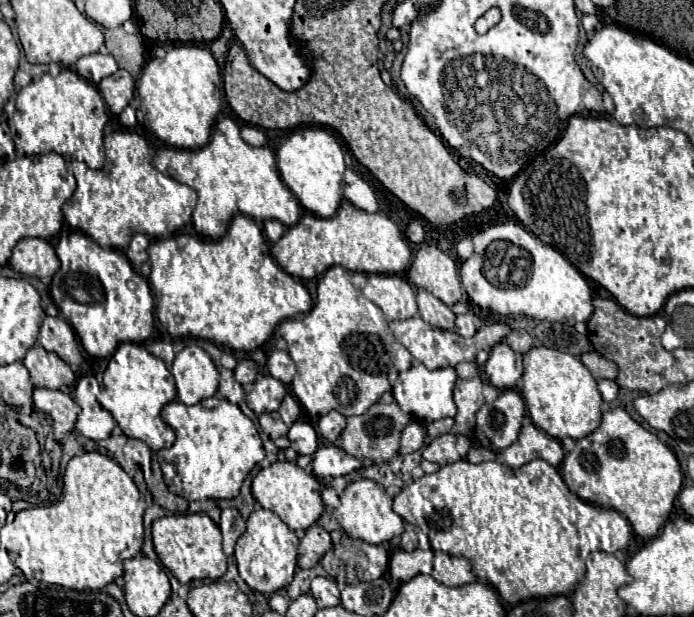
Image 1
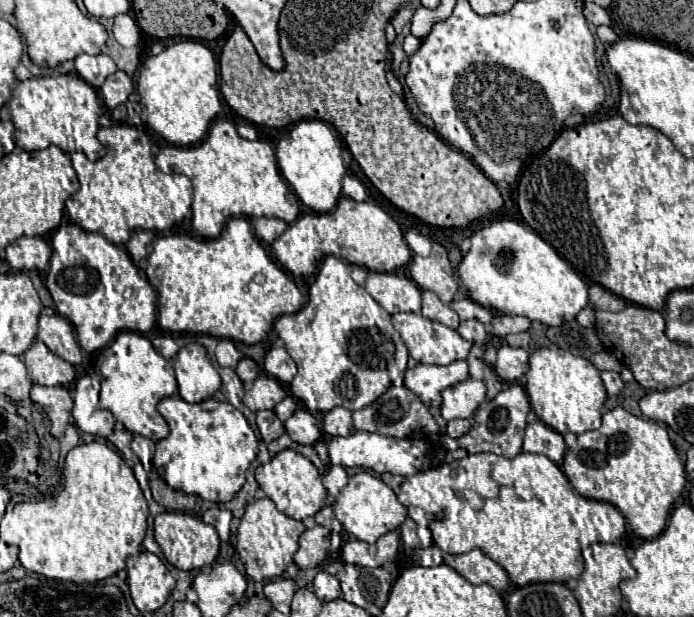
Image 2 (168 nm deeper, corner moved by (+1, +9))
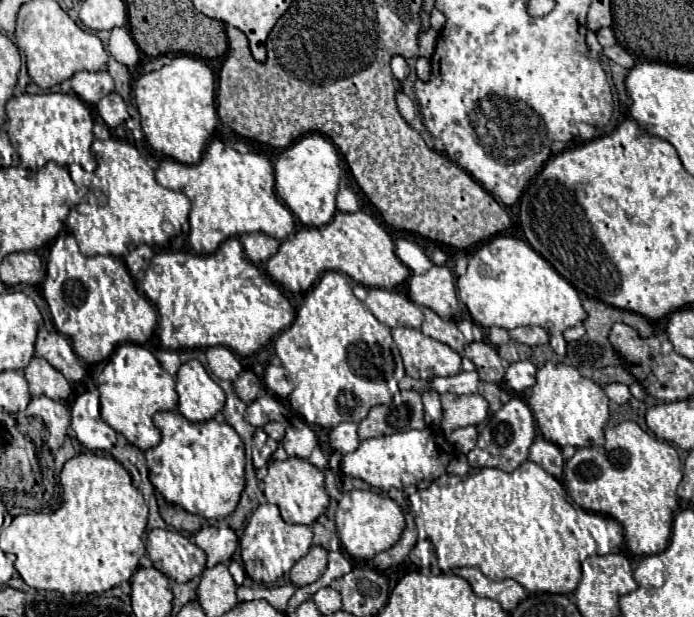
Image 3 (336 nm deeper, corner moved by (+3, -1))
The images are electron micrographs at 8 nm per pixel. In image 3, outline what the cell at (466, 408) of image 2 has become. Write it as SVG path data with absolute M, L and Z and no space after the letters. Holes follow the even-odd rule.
M441 394L441 404L443 404L441 430L445 436L451 436L453 430L463 426L477 426L489 414L489 404L481 394L469 396Z

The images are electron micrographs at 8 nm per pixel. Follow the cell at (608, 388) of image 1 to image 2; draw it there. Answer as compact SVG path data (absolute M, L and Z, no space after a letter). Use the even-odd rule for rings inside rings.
M601 372L601 378L603 378L603 384L605 384L609 396L615 396L615 394L621 392L623 380L621 380L621 376L617 372Z

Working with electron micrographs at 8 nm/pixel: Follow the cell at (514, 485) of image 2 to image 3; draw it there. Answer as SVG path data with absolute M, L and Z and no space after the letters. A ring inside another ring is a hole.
M531 460L523 462L515 472L479 468L469 470L467 476L441 476L429 488L415 490L409 504L416 526L423 525L429 542L435 546L441 571L479 568L491 580L513 578L529 592L573 592L581 580L583 560L595 554L619 552L623 542L623 528L617 520L571 504L565 488Z

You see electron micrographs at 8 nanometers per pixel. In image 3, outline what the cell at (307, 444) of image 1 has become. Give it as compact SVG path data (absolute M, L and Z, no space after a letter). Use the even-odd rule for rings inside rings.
M293 416L289 420L285 438L283 438L283 448L289 456L297 456L297 458L309 458L309 454L313 452L313 448L317 446L317 436L315 432L305 424L305 420L301 420L299 416Z

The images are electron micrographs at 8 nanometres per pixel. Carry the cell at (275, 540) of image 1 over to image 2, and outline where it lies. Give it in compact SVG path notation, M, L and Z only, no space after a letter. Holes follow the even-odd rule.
M269 498L253 500L241 518L235 542L235 550L245 566L247 576L251 576L257 582L281 576L285 568L293 562L293 554L297 552L297 540L303 530L305 526L299 520L293 520L279 512Z

